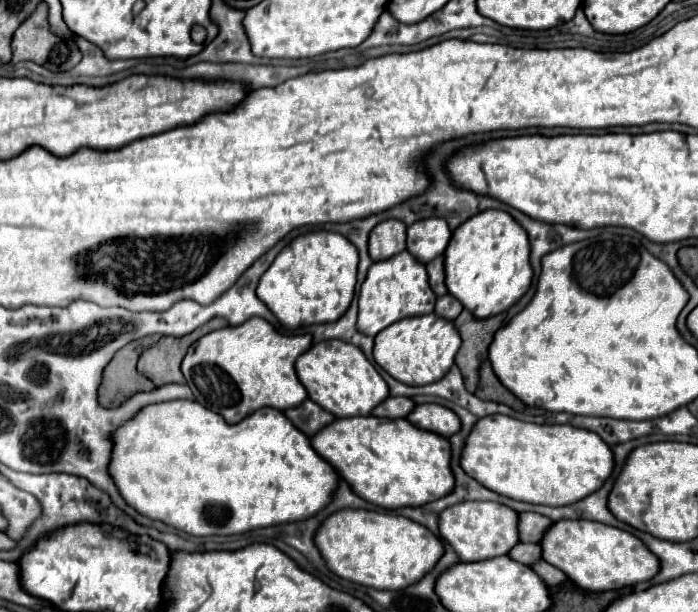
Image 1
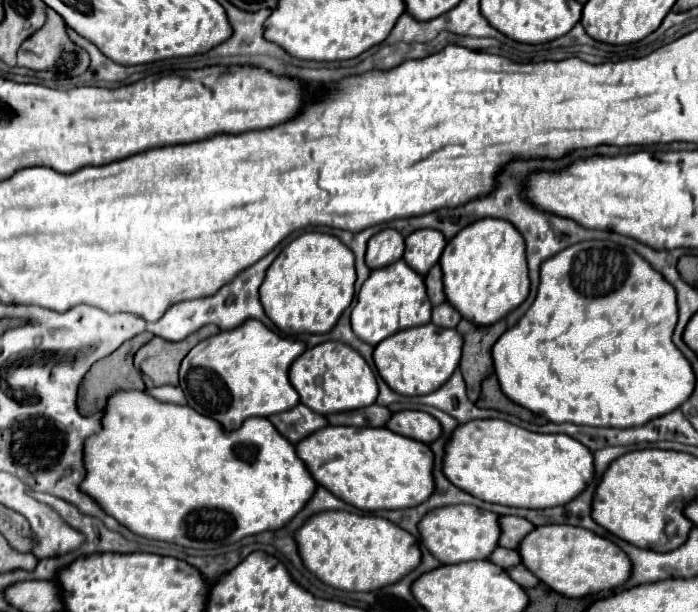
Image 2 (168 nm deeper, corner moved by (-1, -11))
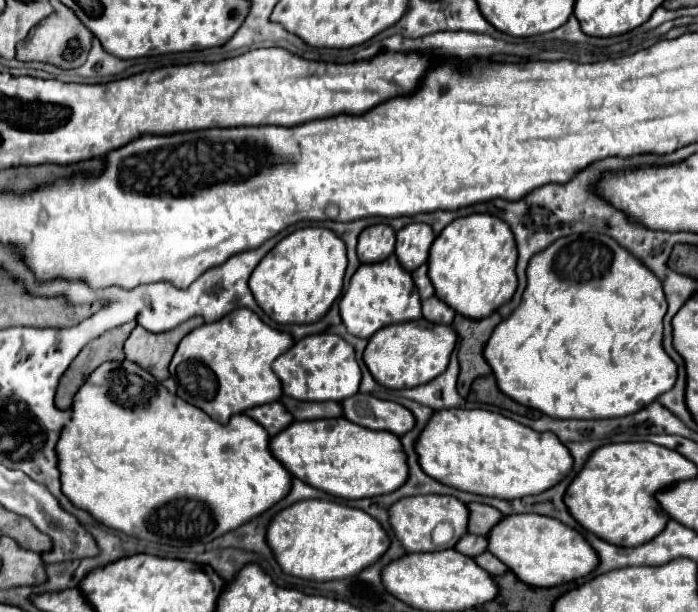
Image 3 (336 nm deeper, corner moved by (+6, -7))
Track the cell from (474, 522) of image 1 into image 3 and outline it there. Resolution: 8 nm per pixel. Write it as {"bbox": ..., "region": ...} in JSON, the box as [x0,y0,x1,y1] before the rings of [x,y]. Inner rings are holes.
{"bbox":[391,496,469,552],"region":[[[409,496],[409,498],[399,500],[397,504],[391,506],[391,526],[407,552],[447,550],[447,548],[455,548],[455,544],[469,532],[467,530],[469,528],[469,508],[453,496]],[[441,522],[449,522],[455,530],[455,536],[449,544],[435,546],[431,540],[431,532]]]}

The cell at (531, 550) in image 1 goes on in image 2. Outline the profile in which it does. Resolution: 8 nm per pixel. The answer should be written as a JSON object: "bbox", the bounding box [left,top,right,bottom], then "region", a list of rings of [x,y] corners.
{"bbox":[488,546,520,568],"region":[[[498,546],[496,552],[492,552],[492,556],[488,556],[488,560],[500,568],[510,568],[510,566],[516,566],[520,564],[520,556],[516,550],[508,550],[508,548],[502,548]]]}

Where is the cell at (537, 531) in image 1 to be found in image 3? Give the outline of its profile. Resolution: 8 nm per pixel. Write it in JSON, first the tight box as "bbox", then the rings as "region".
{"bbox":[467,504,505,536],"region":[[[467,504],[469,506],[469,532],[475,536],[489,536],[491,528],[495,524],[499,524],[505,516],[493,508],[493,506],[485,506],[485,504]]]}

